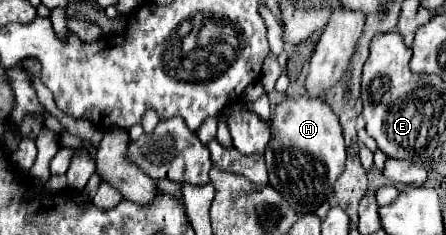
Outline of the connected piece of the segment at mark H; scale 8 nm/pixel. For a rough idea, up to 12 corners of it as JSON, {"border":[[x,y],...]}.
{"border":[[285,96],[265,150],[269,184],[315,212],[345,170],[337,114]]}

